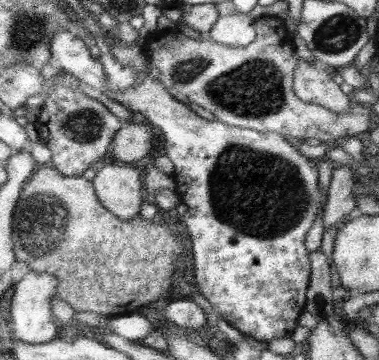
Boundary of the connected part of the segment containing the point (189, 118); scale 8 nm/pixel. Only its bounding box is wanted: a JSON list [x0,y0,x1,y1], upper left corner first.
[50,29,323,342]

